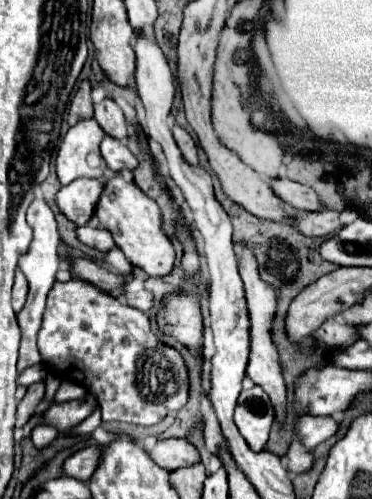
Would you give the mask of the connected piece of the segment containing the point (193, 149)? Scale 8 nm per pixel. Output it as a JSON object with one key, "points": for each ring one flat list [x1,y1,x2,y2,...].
{"points":[[179,126,173,128,173,136,175,136,175,142,177,142,177,146,179,146,185,162,191,164,191,166,197,166,197,162,199,162,197,160,197,146,195,146,193,138,183,128,179,128]]}

